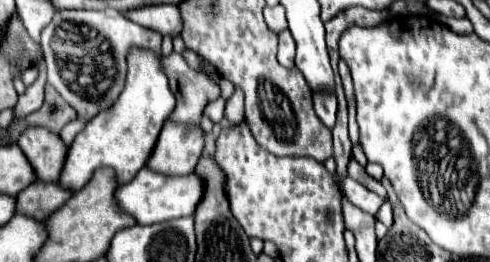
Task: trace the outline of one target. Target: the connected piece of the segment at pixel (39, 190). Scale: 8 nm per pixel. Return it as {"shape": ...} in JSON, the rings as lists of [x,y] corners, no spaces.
{"shape":[[[36,181],[34,185],[18,193],[18,213],[34,219],[46,219],[56,209],[60,209],[70,197],[72,191],[62,187],[60,183]]]}

